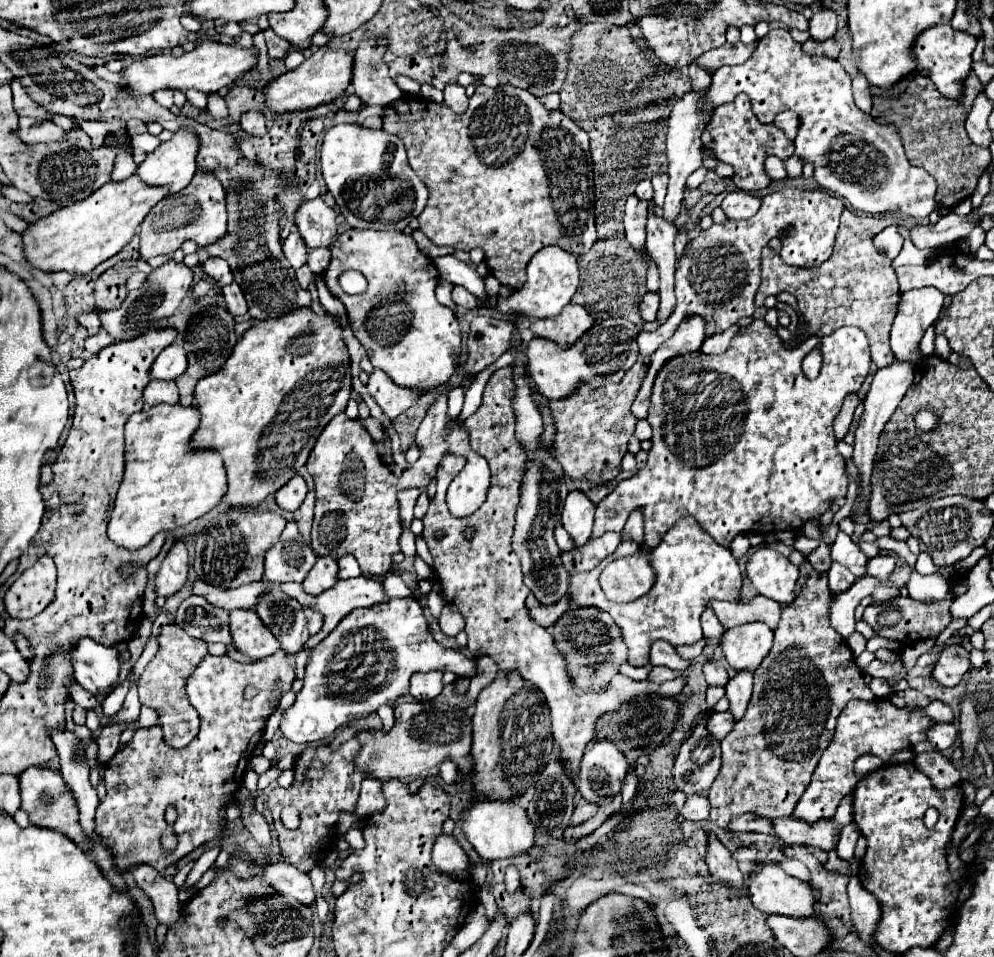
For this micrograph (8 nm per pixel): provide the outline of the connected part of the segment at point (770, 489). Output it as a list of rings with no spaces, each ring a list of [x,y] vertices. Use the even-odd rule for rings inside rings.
[[[762,319],[758,321],[752,321],[748,327],[742,327],[738,331],[738,335],[732,339],[730,347],[726,353],[722,355],[704,355],[700,351],[696,353],[690,353],[690,355],[680,355],[680,357],[674,357],[672,361],[668,361],[662,371],[658,373],[656,381],[654,381],[654,389],[652,389],[652,399],[650,399],[650,411],[648,411],[648,421],[652,425],[652,449],[648,451],[648,461],[646,461],[646,467],[636,471],[636,475],[632,475],[630,479],[624,479],[620,481],[596,507],[596,521],[594,521],[594,531],[592,531],[592,537],[600,537],[604,535],[606,531],[622,531],[624,523],[628,521],[630,513],[634,509],[640,509],[642,515],[644,515],[644,541],[642,541],[642,549],[644,551],[638,551],[634,557],[624,557],[620,561],[612,561],[610,567],[604,569],[604,573],[600,575],[600,585],[606,593],[606,597],[610,601],[616,601],[616,603],[630,603],[642,595],[646,595],[646,591],[650,591],[650,587],[654,585],[654,579],[656,579],[656,573],[654,569],[650,567],[650,559],[646,559],[646,551],[658,547],[658,543],[662,541],[666,529],[670,529],[680,517],[684,515],[694,515],[702,529],[706,529],[718,545],[722,547],[730,547],[732,539],[740,533],[780,533],[780,531],[786,531],[786,529],[800,529],[808,519],[816,517],[816,515],[822,515],[828,507],[830,507],[830,501],[834,497],[844,497],[846,495],[846,487],[848,487],[848,475],[846,475],[846,461],[844,457],[838,453],[836,449],[836,437],[834,437],[834,429],[832,429],[832,423],[836,419],[836,415],[840,413],[842,409],[842,401],[846,395],[850,393],[856,393],[868,371],[870,371],[870,363],[872,363],[872,357],[870,357],[870,345],[868,345],[868,339],[866,335],[858,329],[858,327],[842,327],[838,331],[834,331],[832,335],[828,337],[808,337],[802,345],[794,347],[794,349],[784,349],[782,347],[782,339],[776,335],[776,331],[766,325]],[[820,347],[824,359],[822,359],[822,369],[820,369],[820,375],[810,381],[804,373],[802,373],[802,359],[812,351]]]

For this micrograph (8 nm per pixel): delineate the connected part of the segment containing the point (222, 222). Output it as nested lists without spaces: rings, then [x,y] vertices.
[[[198,171],[186,189],[162,199],[158,205],[154,205],[150,209],[150,213],[146,215],[146,219],[140,225],[140,233],[138,233],[140,235],[140,257],[150,259],[150,257],[156,257],[156,255],[172,255],[186,239],[196,241],[196,245],[208,245],[214,239],[220,239],[220,237],[226,235],[226,221],[228,221],[226,193],[224,193],[222,185],[218,183],[218,179],[214,175]]]

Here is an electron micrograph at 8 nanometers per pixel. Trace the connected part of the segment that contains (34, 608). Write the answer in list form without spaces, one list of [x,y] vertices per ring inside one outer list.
[[[44,555],[8,589],[4,597],[6,611],[14,619],[30,619],[42,613],[54,601],[54,587],[56,567],[54,561]]]

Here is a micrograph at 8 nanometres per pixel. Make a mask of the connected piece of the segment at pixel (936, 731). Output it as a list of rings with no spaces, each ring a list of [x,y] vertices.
[[[934,723],[934,727],[928,729],[928,741],[936,751],[950,749],[958,741],[958,727],[950,723]]]

